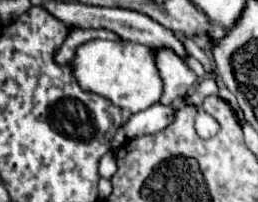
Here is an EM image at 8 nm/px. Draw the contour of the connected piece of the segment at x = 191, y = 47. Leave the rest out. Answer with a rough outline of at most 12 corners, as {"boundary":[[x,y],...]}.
{"boundary":[[181,35],[187,52],[199,60],[211,74],[213,60],[196,45],[192,38]]}

